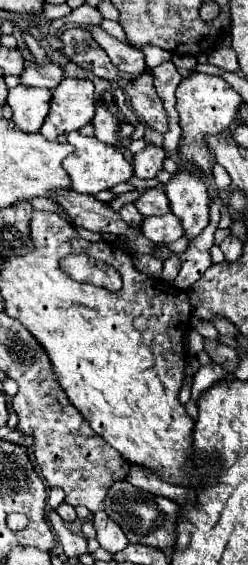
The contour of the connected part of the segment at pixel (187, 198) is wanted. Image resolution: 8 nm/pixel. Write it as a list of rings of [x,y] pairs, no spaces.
[[[178,169],[174,177],[164,185],[170,199],[172,213],[182,221],[186,239],[194,239],[208,225],[210,197],[206,183],[188,169]]]

